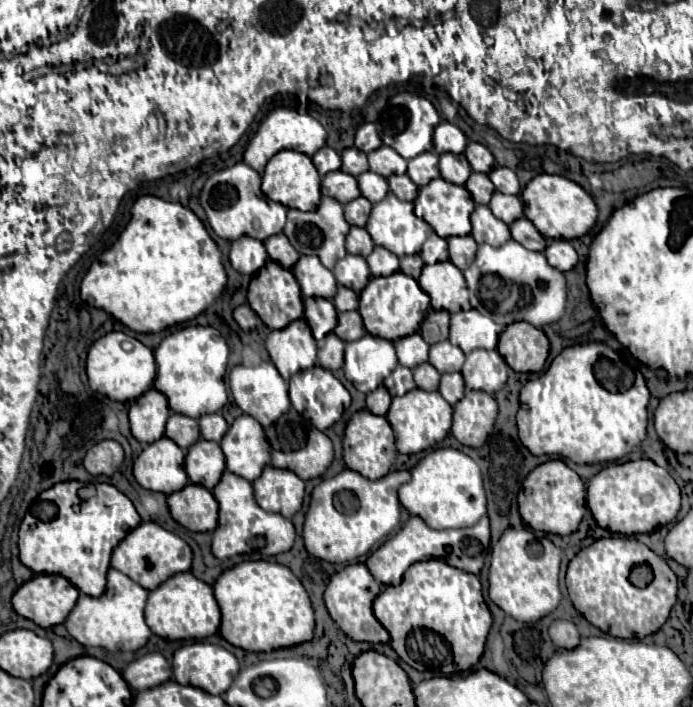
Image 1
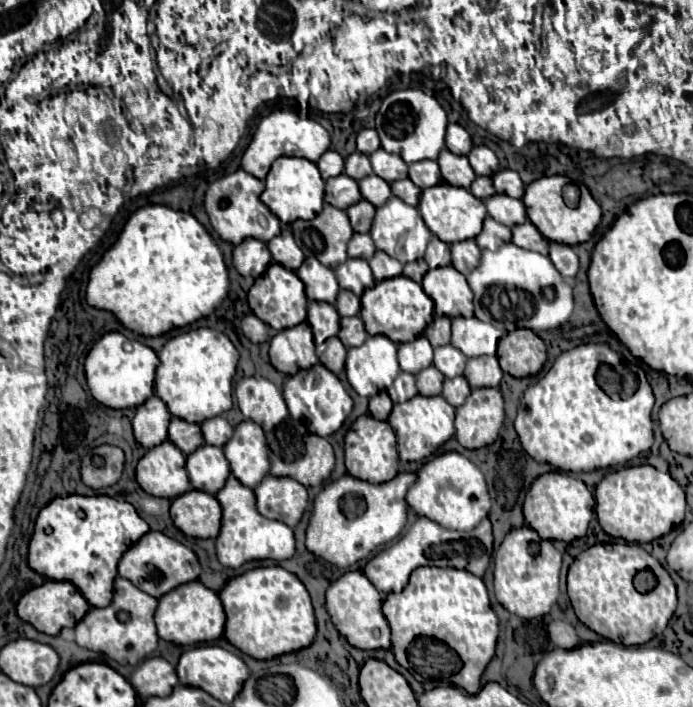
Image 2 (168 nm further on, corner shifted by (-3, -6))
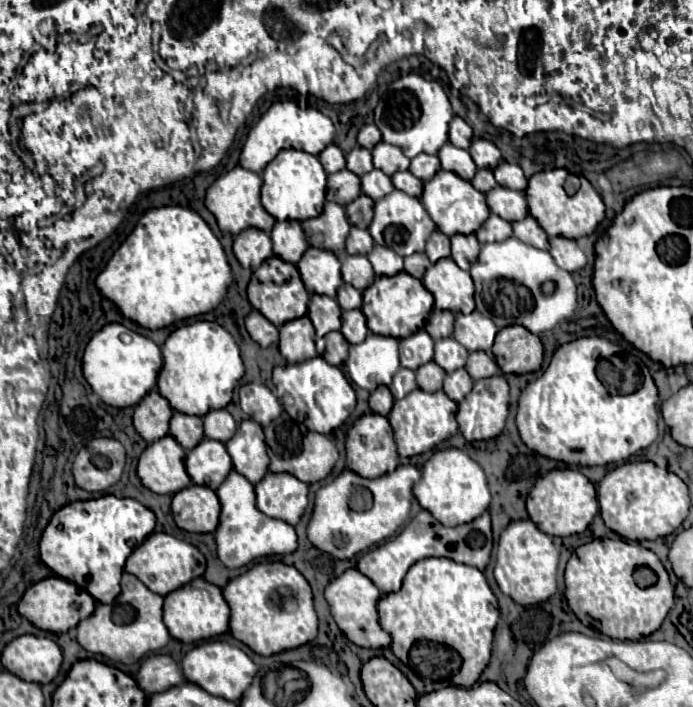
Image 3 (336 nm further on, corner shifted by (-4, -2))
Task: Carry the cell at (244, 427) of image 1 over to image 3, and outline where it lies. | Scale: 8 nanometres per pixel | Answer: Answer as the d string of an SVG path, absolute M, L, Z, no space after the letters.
M244 420L226 446L228 454L232 454L234 470L246 476L252 484L260 482L260 478L268 472L268 448L260 424Z

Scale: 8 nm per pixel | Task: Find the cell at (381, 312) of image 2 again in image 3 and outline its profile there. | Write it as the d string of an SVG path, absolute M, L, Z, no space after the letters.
M400 272L396 276L380 276L364 290L364 306L362 312L368 320L368 328L380 336L406 338L416 330L424 328L434 306L432 294L424 288L418 278L412 278L408 272Z

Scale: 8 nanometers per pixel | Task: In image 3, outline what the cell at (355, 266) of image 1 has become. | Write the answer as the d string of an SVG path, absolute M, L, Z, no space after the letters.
M344 256L342 258L342 278L344 282L356 286L358 290L368 288L374 282L374 270L366 256Z

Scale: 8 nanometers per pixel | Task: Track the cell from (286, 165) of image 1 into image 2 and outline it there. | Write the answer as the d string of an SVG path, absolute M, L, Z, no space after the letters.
M281 156L273 162L269 174L267 174L267 188L261 194L261 202L283 222L291 224L299 218L311 220L319 210L323 208L323 188L325 180L321 178L317 166L305 158L289 158Z

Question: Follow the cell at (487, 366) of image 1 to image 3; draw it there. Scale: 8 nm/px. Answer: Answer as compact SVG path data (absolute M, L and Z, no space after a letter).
M478 350L478 352L470 352L470 358L466 362L466 370L474 380L480 378L488 378L488 376L496 376L500 372L500 368L496 366L494 358L488 356L486 352Z

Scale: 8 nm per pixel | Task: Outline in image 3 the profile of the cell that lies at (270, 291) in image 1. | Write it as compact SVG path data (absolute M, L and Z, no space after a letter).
M278 256L268 258L268 262L262 262L262 266L258 270L254 270L250 284L248 284L250 304L276 326L282 326L284 322L290 322L290 320L304 316L308 310L308 298L310 298L308 290L304 288L296 266L290 262L284 262Z

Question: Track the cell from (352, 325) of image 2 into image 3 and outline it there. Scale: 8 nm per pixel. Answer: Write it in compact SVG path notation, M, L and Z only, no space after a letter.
M362 310L342 312L342 328L340 328L340 332L344 334L344 338L350 344L360 344L368 334L366 316L362 314Z

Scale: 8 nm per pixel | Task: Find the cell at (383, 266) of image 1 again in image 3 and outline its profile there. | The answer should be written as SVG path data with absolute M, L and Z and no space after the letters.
M374 246L374 250L368 254L368 260L376 276L394 276L402 272L402 256L398 256L394 250L388 250L386 246Z

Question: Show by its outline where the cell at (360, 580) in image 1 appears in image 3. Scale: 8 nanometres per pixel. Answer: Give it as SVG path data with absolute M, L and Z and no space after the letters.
M356 568L346 570L342 576L338 576L326 586L326 602L330 604L330 612L338 628L346 634L348 640L352 640L356 646L362 646L362 648L390 646L390 634L384 632L378 622L378 610L376 610L378 598L380 598L380 592L374 586L374 582L368 576L360 574Z

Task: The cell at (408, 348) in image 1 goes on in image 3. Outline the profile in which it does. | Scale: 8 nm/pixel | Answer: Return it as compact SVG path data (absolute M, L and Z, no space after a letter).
M418 330L416 334L410 334L408 338L400 340L400 364L404 368L416 370L422 364L430 362L434 356L434 340L426 330Z

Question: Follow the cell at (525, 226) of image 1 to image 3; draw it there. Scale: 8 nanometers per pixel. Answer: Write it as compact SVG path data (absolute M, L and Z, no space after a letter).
M526 216L520 222L514 222L512 228L514 228L514 236L520 238L522 242L526 242L526 244L530 244L534 248L540 248L540 250L548 248L548 236L544 234L540 224L532 216Z

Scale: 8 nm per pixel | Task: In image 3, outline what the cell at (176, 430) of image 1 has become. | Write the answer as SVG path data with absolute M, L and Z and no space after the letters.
M174 412L170 422L170 434L176 438L176 442L180 442L180 446L184 446L186 450L192 450L204 438L202 418Z

